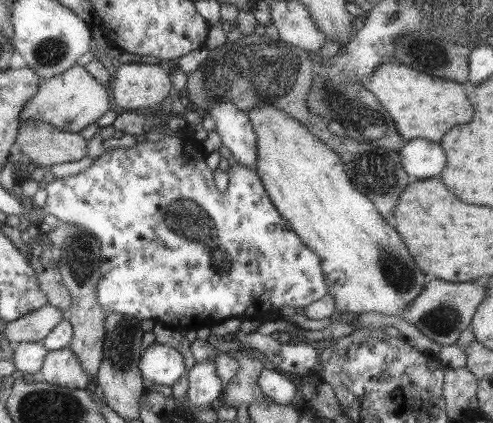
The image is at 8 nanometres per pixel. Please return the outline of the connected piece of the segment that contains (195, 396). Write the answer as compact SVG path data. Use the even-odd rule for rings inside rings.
M215 361L196 363L188 371L188 383L187 405L194 405L194 407L211 406L213 401L220 400L224 395L223 383L216 371Z

